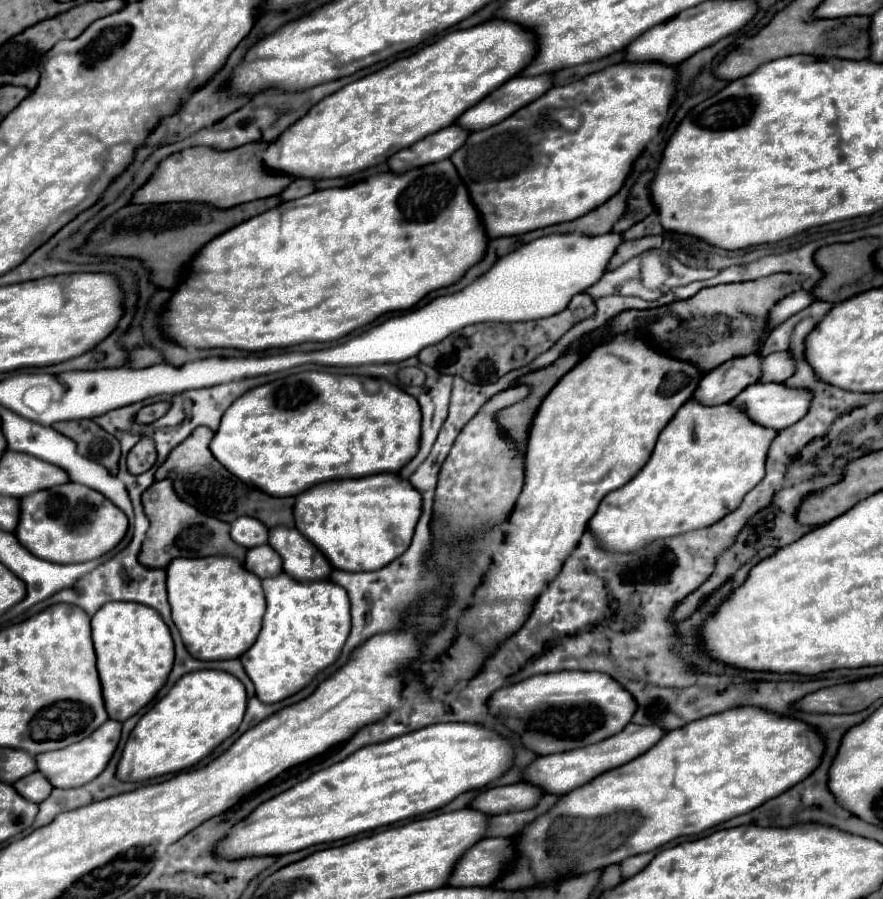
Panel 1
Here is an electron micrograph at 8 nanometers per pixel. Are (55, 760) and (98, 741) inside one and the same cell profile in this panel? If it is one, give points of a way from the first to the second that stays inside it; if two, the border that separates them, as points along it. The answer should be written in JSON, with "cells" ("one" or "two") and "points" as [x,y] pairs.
{"cells":"one","points":[[95,750]]}

